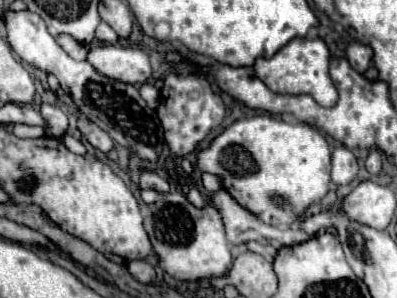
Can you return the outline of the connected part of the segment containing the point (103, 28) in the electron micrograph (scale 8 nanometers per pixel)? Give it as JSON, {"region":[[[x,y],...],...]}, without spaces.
{"region":[[[102,21],[102,23],[96,27],[96,39],[102,41],[102,43],[116,43],[118,35],[114,33],[114,29],[112,29],[108,23]]]}

